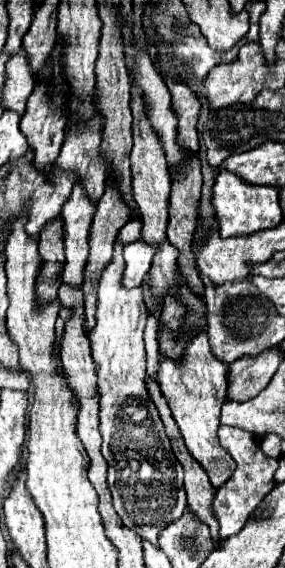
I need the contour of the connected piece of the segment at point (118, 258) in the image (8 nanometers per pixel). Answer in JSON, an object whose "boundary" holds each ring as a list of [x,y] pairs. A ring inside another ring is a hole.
{"boundary":[[[114,244],[114,256],[112,256],[112,262],[110,266],[106,266],[106,270],[102,272],[102,278],[100,278],[100,286],[98,286],[98,310],[96,310],[96,318],[98,318],[98,326],[94,328],[94,334],[90,334],[90,344],[92,344],[92,358],[96,362],[96,376],[98,376],[98,396],[100,396],[100,434],[104,438],[102,442],[102,456],[106,458],[108,462],[108,488],[112,492],[112,504],[114,504],[114,510],[116,514],[122,518],[124,526],[128,530],[134,530],[142,540],[148,540],[156,546],[158,542],[158,534],[170,526],[172,522],[176,522],[184,510],[186,510],[186,490],[184,490],[184,484],[182,484],[182,464],[174,458],[172,450],[170,450],[170,440],[164,432],[164,424],[158,416],[158,410],[156,406],[150,402],[148,398],[148,392],[146,392],[146,384],[144,384],[144,376],[146,376],[146,352],[144,352],[144,340],[142,340],[142,334],[144,334],[144,326],[146,326],[146,320],[148,320],[148,310],[146,310],[146,304],[144,304],[144,298],[142,298],[142,288],[134,288],[134,290],[122,290],[120,286],[120,276],[122,276],[122,266],[124,266],[124,258],[122,258],[122,246]]]}

